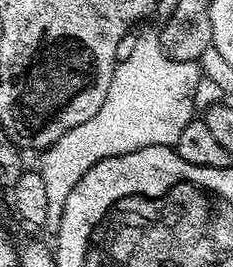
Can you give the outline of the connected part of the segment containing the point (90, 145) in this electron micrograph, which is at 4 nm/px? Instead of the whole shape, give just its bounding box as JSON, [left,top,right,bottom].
[40,29,199,232]

